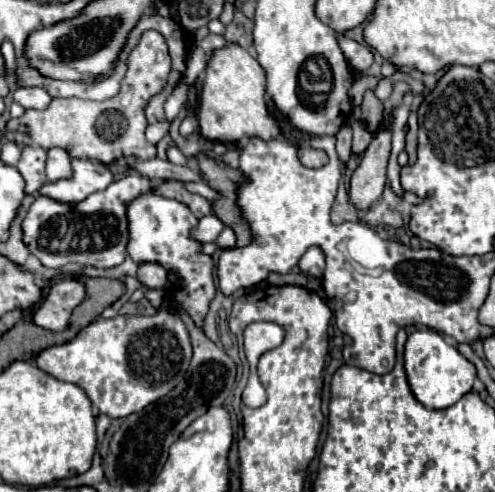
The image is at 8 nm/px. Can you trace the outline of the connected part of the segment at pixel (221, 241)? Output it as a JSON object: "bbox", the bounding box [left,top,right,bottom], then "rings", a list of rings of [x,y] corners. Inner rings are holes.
{"bbox":[216,227,236,249],"rings":[[[224,227],[222,235],[216,239],[216,243],[218,243],[218,247],[222,247],[222,249],[232,249],[232,247],[236,245],[236,235],[234,235],[234,231],[232,231],[230,227]]]}

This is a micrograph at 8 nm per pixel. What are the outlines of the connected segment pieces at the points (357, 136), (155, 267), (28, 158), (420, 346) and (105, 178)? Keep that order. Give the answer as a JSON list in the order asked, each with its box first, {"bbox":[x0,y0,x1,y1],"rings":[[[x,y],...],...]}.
[{"bbox":[352,123,370,153],"rings":[[[354,123],[354,125],[352,125],[352,129],[354,129],[352,151],[354,151],[354,153],[364,153],[364,149],[366,149],[366,147],[368,147],[368,143],[370,143],[370,135],[366,133],[366,129],[364,129],[364,127],[360,127],[360,123]]]},{"bbox":[138,263,168,289],"rings":[[[142,263],[138,269],[138,281],[148,289],[164,289],[168,273],[158,263]]]},{"bbox":[16,147,46,193],"rings":[[[24,147],[22,149],[22,157],[20,157],[16,169],[20,171],[20,175],[26,181],[26,193],[34,193],[44,185],[44,181],[46,181],[44,161],[46,161],[46,151],[42,151],[42,147]]]},{"bbox":[404,329,476,409],"rings":[[[414,329],[408,335],[404,365],[414,397],[428,409],[446,409],[454,405],[472,389],[476,379],[476,367],[464,355],[460,355],[454,345],[448,345],[444,337],[432,329]]]},{"bbox":[40,159,114,201],"rings":[[[76,159],[72,161],[72,169],[74,169],[72,179],[62,179],[58,183],[46,183],[40,189],[40,193],[56,201],[82,201],[90,193],[106,189],[114,181],[114,173],[110,171],[110,167],[98,161]]]}]

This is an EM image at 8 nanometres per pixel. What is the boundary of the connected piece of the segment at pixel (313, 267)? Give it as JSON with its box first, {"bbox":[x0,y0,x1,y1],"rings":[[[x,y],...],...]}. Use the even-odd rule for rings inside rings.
{"bbox":[300,247,326,277],"rings":[[[310,247],[304,257],[300,259],[300,269],[302,273],[306,275],[314,275],[314,277],[322,277],[324,273],[324,267],[326,267],[326,257],[324,257],[324,251],[320,247]]]}

